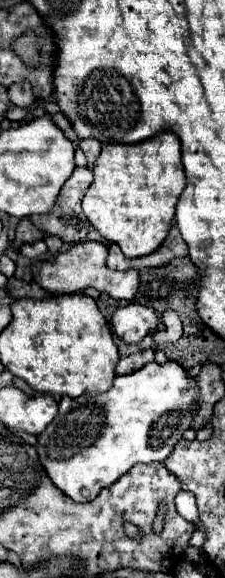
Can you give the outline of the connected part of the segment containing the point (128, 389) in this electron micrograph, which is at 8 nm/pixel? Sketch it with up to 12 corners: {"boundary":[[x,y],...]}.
{"boundary":[[176,361],[62,397],[38,437],[50,481],[92,501],[164,461],[196,409]]}

